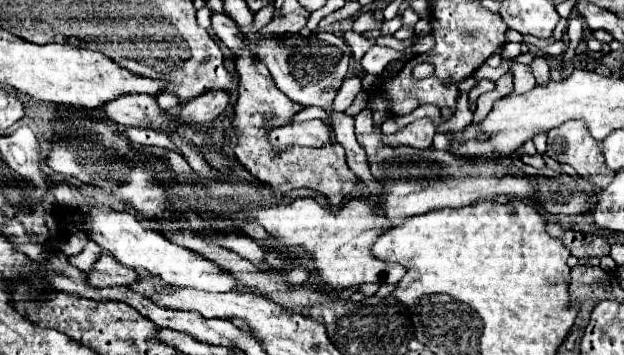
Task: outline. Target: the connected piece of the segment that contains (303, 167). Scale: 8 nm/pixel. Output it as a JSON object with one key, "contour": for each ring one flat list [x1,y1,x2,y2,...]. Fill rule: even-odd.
{"contour":[[244,50,242,54,238,54,234,58,234,64,236,64,236,72,240,76,240,82,238,82,238,102,236,102,236,108,234,108,234,126,238,128,238,146,236,146,236,160,258,180,258,182,264,182,264,184,270,184,274,192,290,192,294,188,300,188,300,186,308,186,308,188,314,188,318,190,320,194,324,194,330,202,330,206,338,206,340,200,354,188,356,184,356,176,354,172,350,172,350,168,346,166,346,160,344,160,344,148,340,144,327,143,321,148,288,148,286,152,282,154,274,154,270,150,270,144,262,138,264,132,262,128,276,128,276,126,284,126,290,122,290,118,302,110,300,104,292,102,290,98,286,98,286,94,282,94,276,86,274,86,274,80,270,78,270,72,266,70,266,66,262,66,262,62,258,58,254,58,248,50]]}

